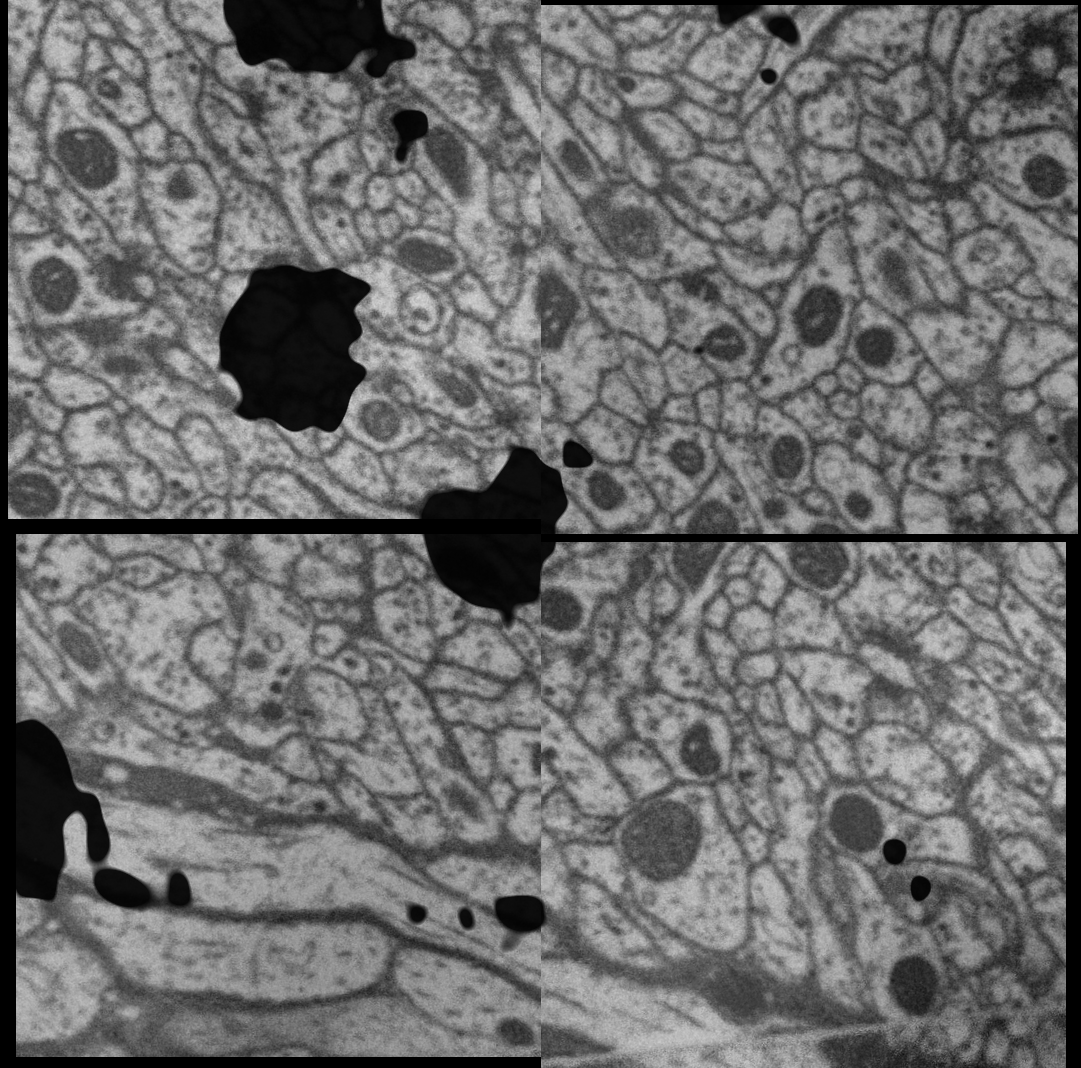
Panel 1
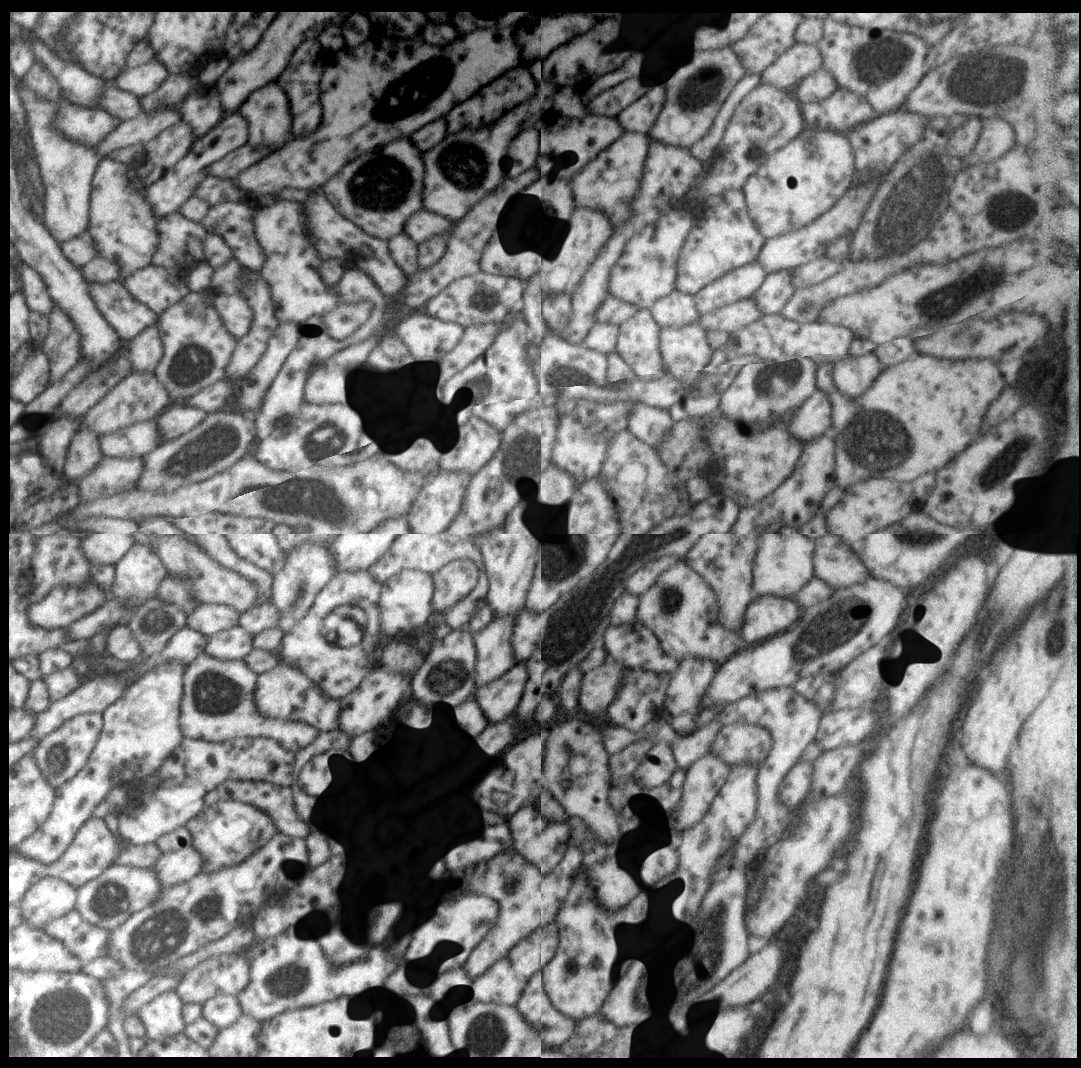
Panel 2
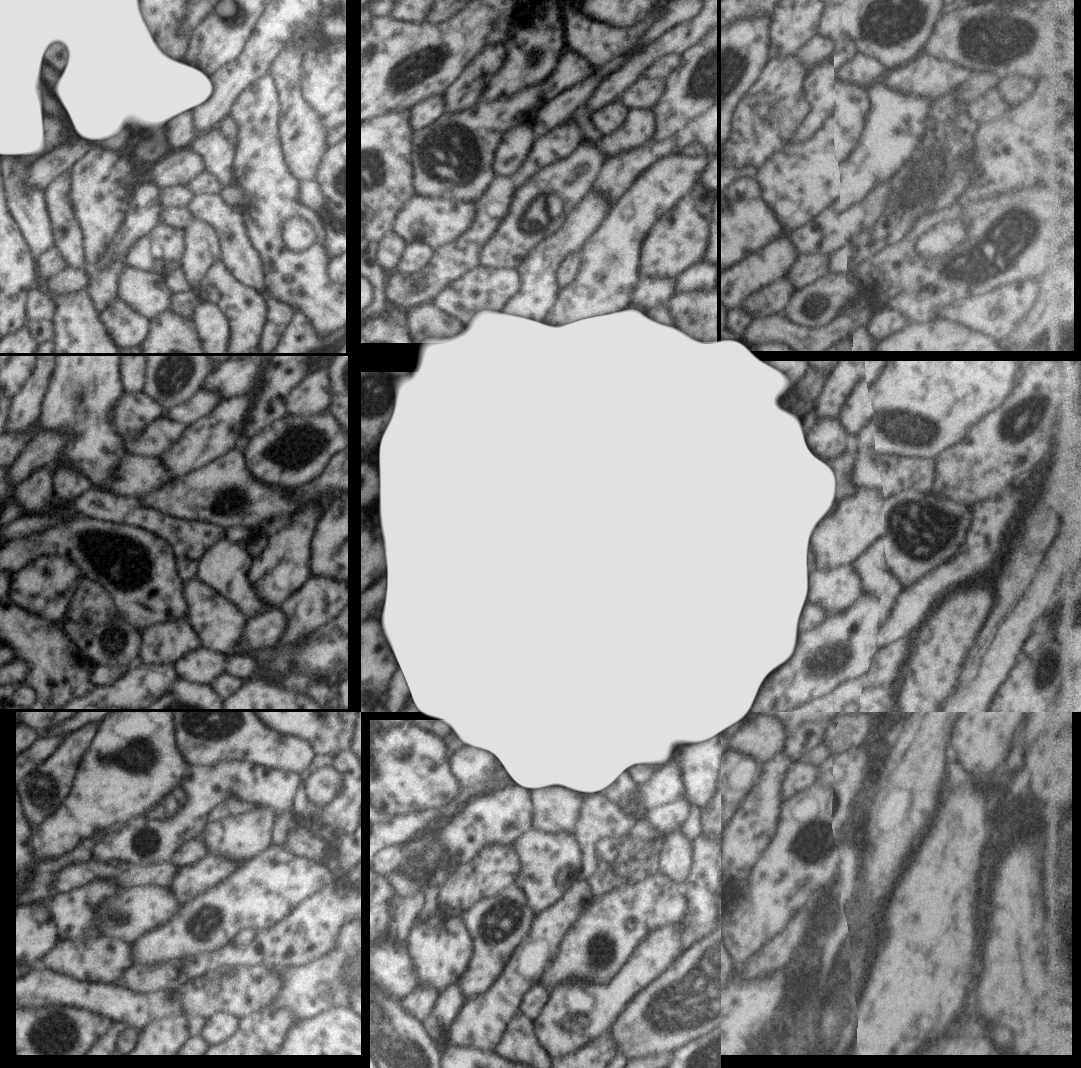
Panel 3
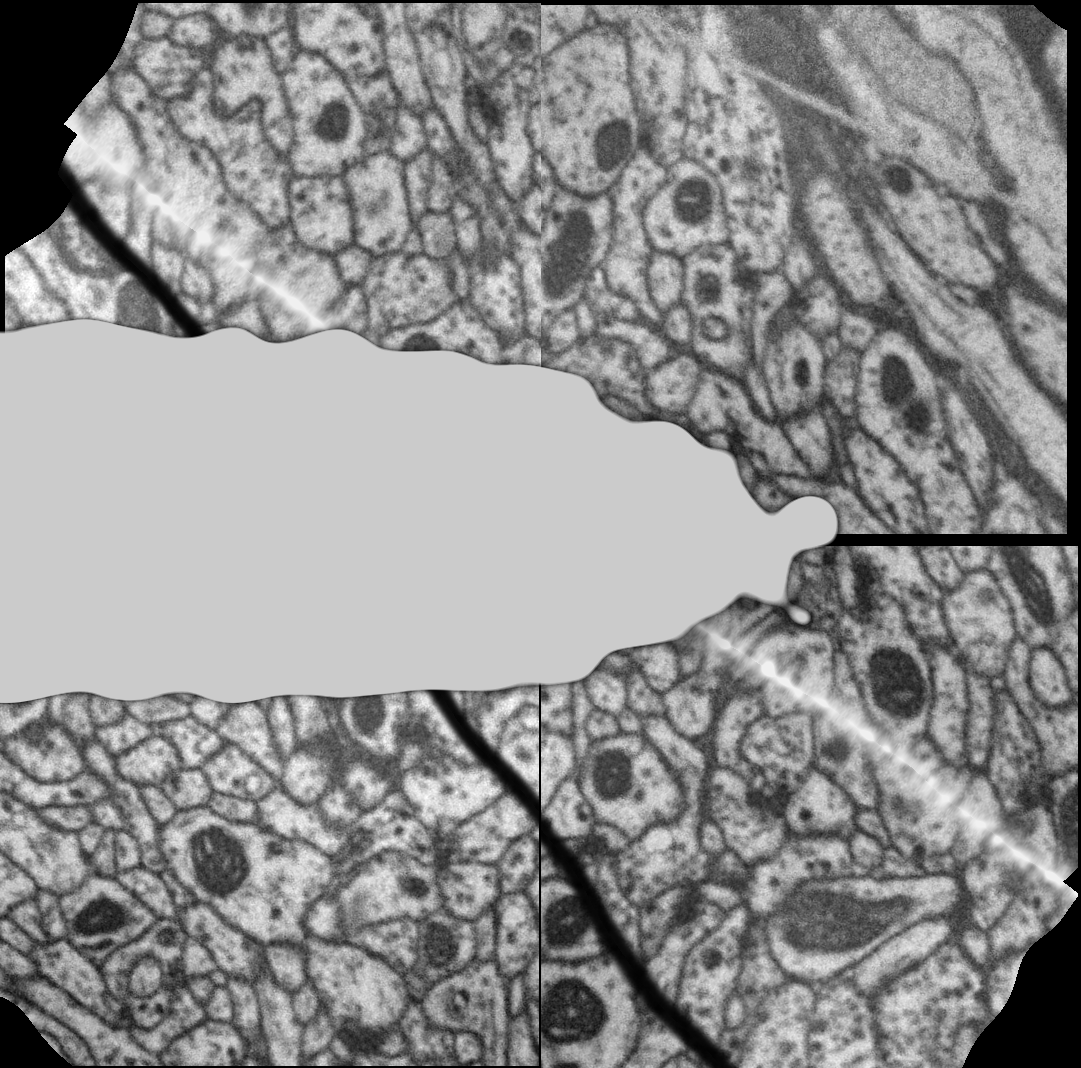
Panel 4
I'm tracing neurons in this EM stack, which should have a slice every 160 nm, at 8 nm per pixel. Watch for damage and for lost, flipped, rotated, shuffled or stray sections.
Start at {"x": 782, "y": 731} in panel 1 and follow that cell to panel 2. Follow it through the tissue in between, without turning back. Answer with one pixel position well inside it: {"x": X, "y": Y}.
{"x": 777, "y": 292}

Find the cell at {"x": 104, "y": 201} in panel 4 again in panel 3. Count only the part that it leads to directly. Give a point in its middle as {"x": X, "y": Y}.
{"x": 619, "y": 7}

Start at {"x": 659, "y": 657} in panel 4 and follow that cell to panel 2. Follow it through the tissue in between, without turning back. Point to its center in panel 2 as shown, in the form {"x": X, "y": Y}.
{"x": 497, "y": 701}

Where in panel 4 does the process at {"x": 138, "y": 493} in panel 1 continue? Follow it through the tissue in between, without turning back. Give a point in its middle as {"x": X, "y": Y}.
{"x": 820, "y": 805}

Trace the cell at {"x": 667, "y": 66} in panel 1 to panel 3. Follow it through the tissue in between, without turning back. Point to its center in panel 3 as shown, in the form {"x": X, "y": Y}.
{"x": 35, "y": 493}

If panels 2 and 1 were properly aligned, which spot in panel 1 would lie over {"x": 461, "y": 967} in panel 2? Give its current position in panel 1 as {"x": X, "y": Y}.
{"x": 92, "y": 465}

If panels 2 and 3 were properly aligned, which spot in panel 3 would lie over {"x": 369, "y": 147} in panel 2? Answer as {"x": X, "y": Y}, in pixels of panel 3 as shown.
{"x": 369, "y": 135}

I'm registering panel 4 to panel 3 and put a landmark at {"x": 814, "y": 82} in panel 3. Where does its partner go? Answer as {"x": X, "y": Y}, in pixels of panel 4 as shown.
{"x": 241, "y": 79}

